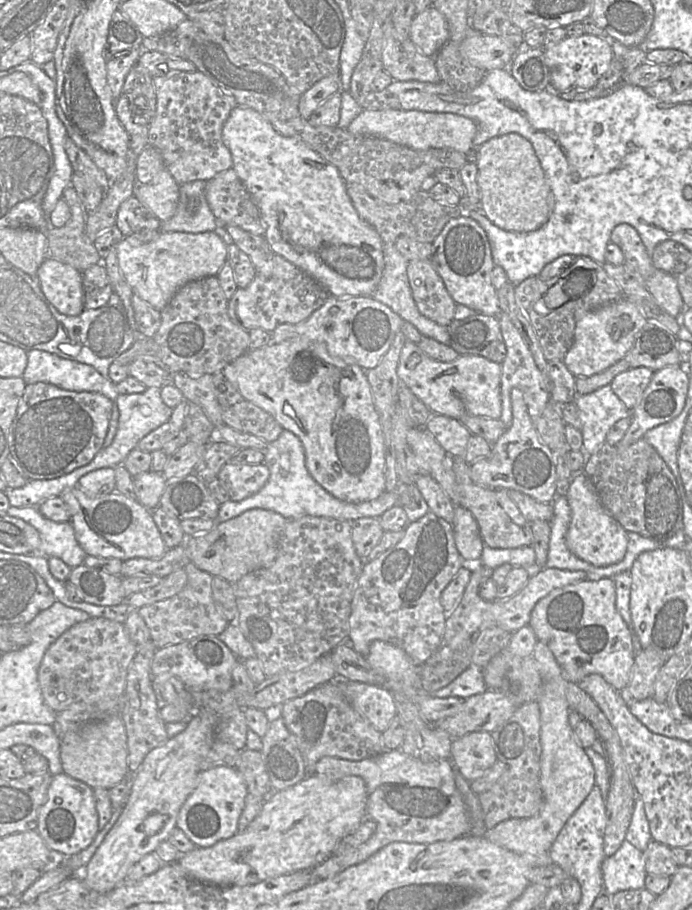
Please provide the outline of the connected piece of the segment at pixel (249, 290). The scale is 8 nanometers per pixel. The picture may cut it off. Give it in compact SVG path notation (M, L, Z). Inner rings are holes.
M274 254L272 275L266 278L256 274L246 288L238 288L228 300L228 314L237 326L245 330L261 328L272 332L281 324L296 324L306 320L330 297L329 291L311 275Z

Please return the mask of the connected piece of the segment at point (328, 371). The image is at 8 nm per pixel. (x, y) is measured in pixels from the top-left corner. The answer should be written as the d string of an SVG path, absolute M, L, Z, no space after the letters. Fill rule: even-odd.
M294 338L280 343L272 343L256 350L248 350L223 369L226 379L239 390L242 396L271 414L284 430L295 434L303 444L306 467L312 478L332 496L347 502L359 503L370 501L380 496L385 491L385 464L386 448L385 437L379 421L379 416L374 408L373 397L366 370L358 365L348 364L341 358L329 354L326 345L310 339Z

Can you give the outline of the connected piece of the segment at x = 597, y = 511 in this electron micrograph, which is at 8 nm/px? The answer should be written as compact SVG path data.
M585 474L574 478L566 498L571 508L571 521L566 535L569 550L598 567L620 562L627 551L628 532L605 509L590 478Z

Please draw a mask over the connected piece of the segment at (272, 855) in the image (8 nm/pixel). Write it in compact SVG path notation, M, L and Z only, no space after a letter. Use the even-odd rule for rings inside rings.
M309 774L299 783L271 791L254 820L234 836L206 848L180 854L177 861L191 878L215 885L252 885L266 879L311 870L331 855L339 841L367 817L367 789L359 776L338 780Z

